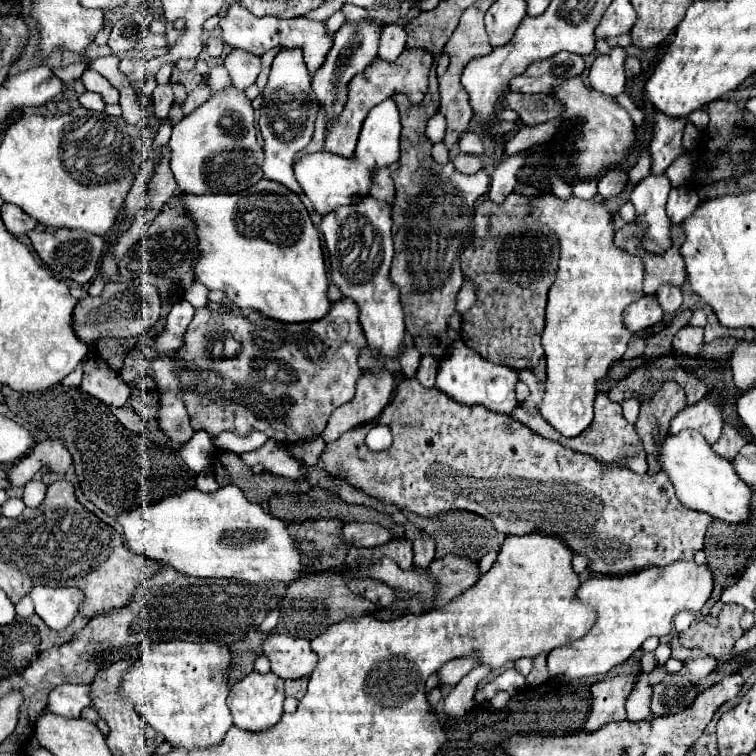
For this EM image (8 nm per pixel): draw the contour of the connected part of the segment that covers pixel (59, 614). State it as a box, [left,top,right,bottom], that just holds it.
[30,587,84,629]

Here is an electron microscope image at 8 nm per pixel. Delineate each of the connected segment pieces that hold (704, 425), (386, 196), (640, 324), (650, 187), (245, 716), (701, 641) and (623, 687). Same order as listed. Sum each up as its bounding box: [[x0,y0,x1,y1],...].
[[670,393,722,445],[370,169,396,203],[622,297,664,333],[630,177,672,255],[228,671,286,733],[680,605,744,659],[586,677,638,733]]

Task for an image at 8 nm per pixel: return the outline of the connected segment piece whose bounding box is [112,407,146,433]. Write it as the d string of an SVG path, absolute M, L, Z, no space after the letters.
M120 407L120 409L112 409L112 413L116 415L116 419L128 429L128 431L134 431L134 433L144 433L146 427L144 427L144 421L134 413L132 407Z

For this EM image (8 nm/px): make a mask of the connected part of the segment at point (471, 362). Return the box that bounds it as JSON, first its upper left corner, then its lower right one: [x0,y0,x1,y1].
[436,341,518,415]

